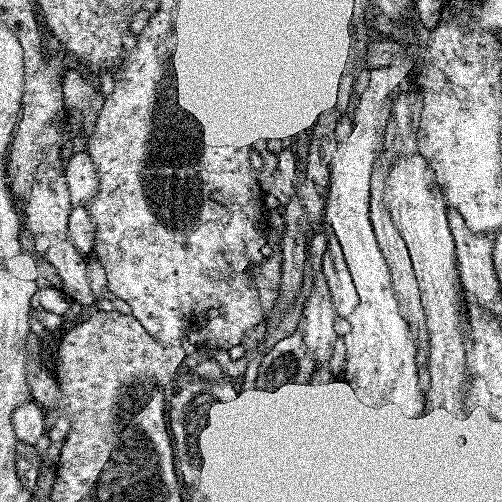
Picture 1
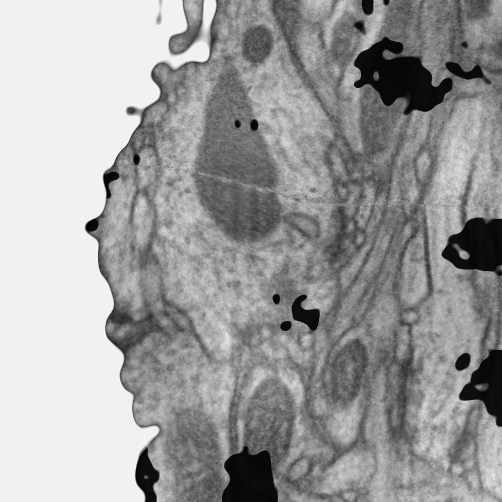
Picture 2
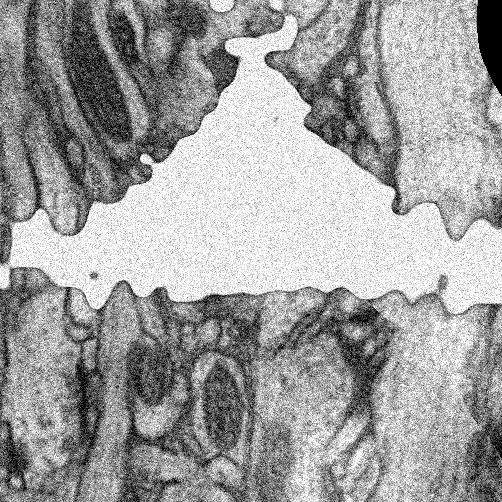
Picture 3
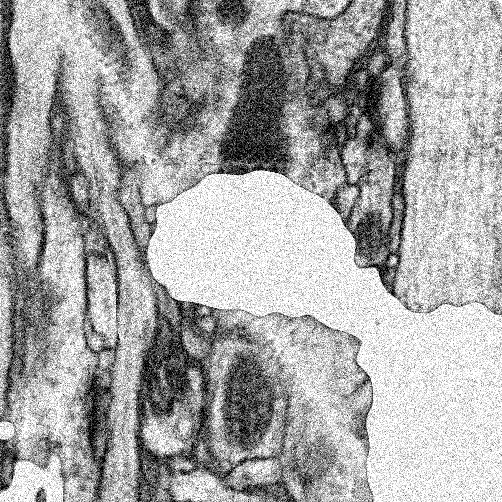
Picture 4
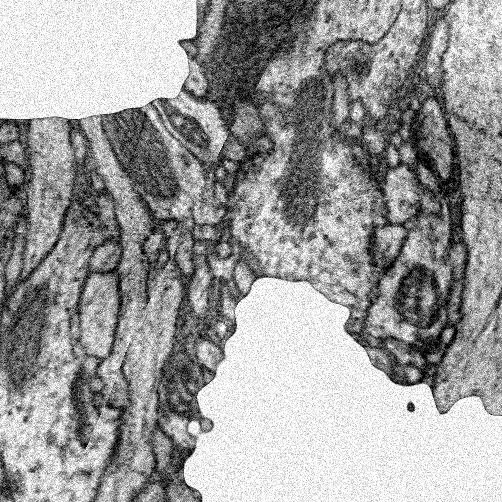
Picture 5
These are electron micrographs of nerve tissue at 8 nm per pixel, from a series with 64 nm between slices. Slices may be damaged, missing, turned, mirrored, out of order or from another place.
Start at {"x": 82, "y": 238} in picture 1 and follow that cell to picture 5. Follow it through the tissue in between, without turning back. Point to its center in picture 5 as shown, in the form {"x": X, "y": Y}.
{"x": 387, "y": 241}

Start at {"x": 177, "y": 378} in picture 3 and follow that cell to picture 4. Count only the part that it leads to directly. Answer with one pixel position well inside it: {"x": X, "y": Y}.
{"x": 197, "y": 388}

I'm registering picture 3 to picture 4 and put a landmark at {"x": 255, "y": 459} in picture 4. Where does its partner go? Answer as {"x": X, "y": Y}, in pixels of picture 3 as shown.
{"x": 228, "y": 459}

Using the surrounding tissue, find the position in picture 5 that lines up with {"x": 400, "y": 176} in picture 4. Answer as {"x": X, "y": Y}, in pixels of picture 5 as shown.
{"x": 457, "y": 223}

